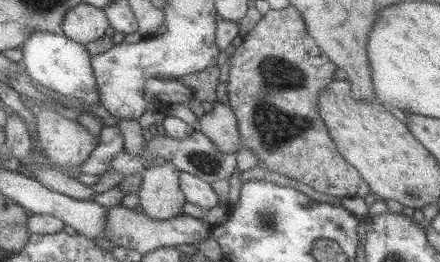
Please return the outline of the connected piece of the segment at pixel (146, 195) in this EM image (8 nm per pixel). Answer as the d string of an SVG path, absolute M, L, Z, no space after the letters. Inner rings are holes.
M171 163L152 165L142 173L138 193L142 210L153 219L171 219L183 213L185 195L180 191L179 170Z

